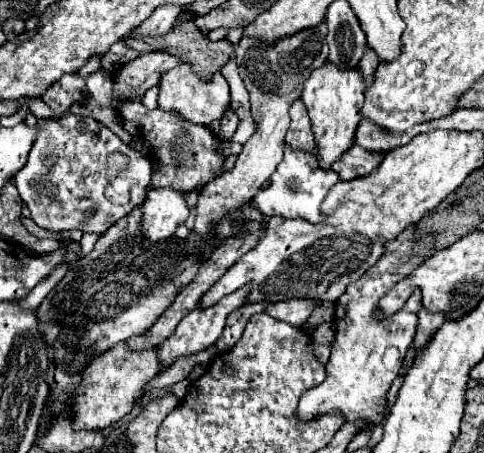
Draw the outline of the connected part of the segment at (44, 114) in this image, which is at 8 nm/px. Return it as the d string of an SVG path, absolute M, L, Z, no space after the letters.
M33 99L29 105L29 113L33 114L37 119L46 119L52 115L52 109L41 101L41 99Z

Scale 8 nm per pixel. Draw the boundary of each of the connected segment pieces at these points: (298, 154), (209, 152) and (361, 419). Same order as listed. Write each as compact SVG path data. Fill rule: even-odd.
M286 147L282 163L274 171L274 175L270 177L272 185L268 189L262 189L252 199L252 205L256 209L260 209L260 213L266 215L266 217L282 215L286 219L298 219L300 217L300 219L306 219L310 223L312 221L322 221L320 205L322 205L329 189L338 182L339 176L332 169L328 171L318 169L316 159L312 159L312 157L314 157L312 153L302 153L302 151Z
M142 99L124 101L120 107L120 115L128 121L136 121L142 127L140 129L142 139L150 147L148 155L158 165L152 173L152 185L150 185L152 189L170 187L170 189L184 193L184 197L186 197L190 191L204 187L214 177L222 175L222 165L226 159L224 155L220 155L222 141L208 127L188 125L186 121L178 121L178 117L174 117L174 113L166 113L162 109L148 111L142 105Z
M410 225L406 231L402 231L394 241L386 243L386 253L380 257L380 261L368 269L368 273L364 273L358 281L354 281L344 293L342 297L338 297L336 301L336 313L334 313L334 325L336 325L336 335L334 341L330 345L330 361L326 365L326 379L308 389L300 401L298 401L298 409L294 411L294 415L302 421L310 421L310 419L318 419L322 415L342 415L344 423L354 423L358 431L370 427L370 425L380 425L384 421L386 415L386 407L388 407L388 389L392 385L392 381L396 379L396 375L402 369L402 361L414 341L414 333L416 333L416 313L422 309L422 293L414 291L412 297L406 301L404 309L400 309L398 313L394 313L392 317L386 319L376 319L376 305L378 301L404 277L408 277L412 273L412 269L422 263L424 259L428 259L432 255L432 241L434 237L422 237L422 241L414 241L414 225Z

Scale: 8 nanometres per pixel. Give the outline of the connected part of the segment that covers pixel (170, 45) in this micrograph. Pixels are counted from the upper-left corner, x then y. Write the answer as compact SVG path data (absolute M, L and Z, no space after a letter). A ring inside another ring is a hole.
M184 21L180 23L178 27L170 29L166 35L158 37L158 41L130 41L130 39L124 39L128 45L134 45L140 53L150 53L150 51L164 51L164 53L170 53L178 59L182 59L184 63L192 65L192 71L200 77L200 79L208 79L212 77L214 73L218 73L226 63L228 59L234 57L234 45L230 45L228 41L210 41L206 37L206 33L198 33L198 29L194 29L194 23L192 21Z

